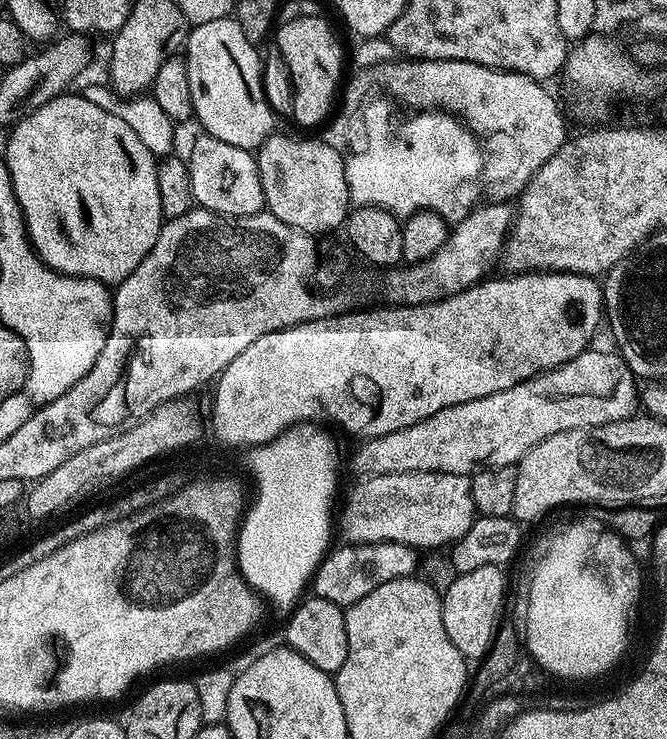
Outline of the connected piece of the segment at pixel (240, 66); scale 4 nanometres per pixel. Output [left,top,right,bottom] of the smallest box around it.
[186,16,274,150]

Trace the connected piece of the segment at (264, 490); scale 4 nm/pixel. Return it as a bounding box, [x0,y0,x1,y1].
[237,424,340,614]

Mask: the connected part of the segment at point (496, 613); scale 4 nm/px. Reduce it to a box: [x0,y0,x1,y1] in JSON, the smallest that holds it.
[442,566,504,662]

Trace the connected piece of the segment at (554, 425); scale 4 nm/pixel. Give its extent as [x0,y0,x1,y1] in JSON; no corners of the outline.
[352,350,638,478]

